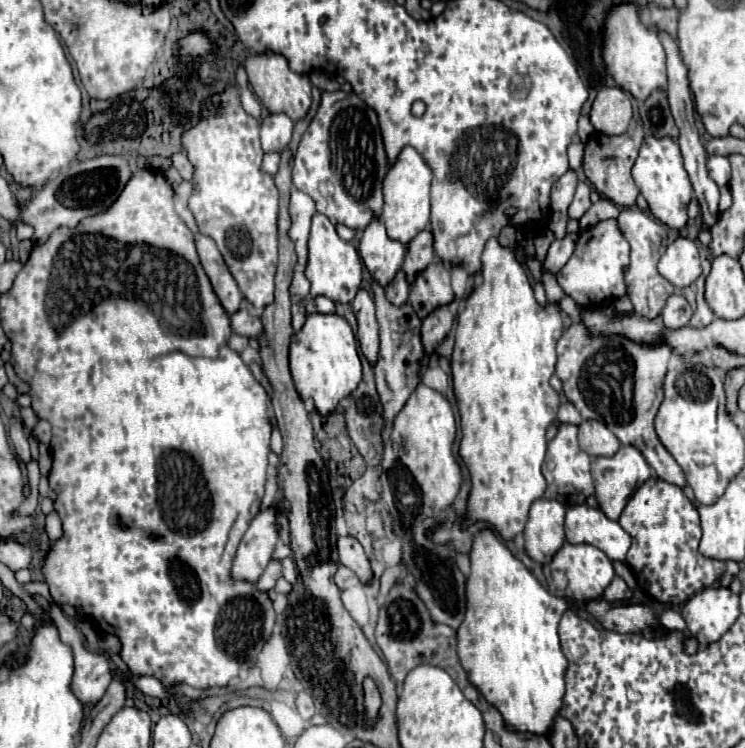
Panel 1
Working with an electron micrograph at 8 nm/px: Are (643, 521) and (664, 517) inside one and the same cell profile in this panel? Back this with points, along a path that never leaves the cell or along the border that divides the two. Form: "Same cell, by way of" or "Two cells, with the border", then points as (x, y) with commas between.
Same cell, by way of (654, 518)

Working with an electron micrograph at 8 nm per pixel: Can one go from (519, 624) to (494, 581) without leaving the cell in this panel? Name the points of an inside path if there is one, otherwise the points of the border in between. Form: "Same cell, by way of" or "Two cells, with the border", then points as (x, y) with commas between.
Same cell, by way of (512, 601)

